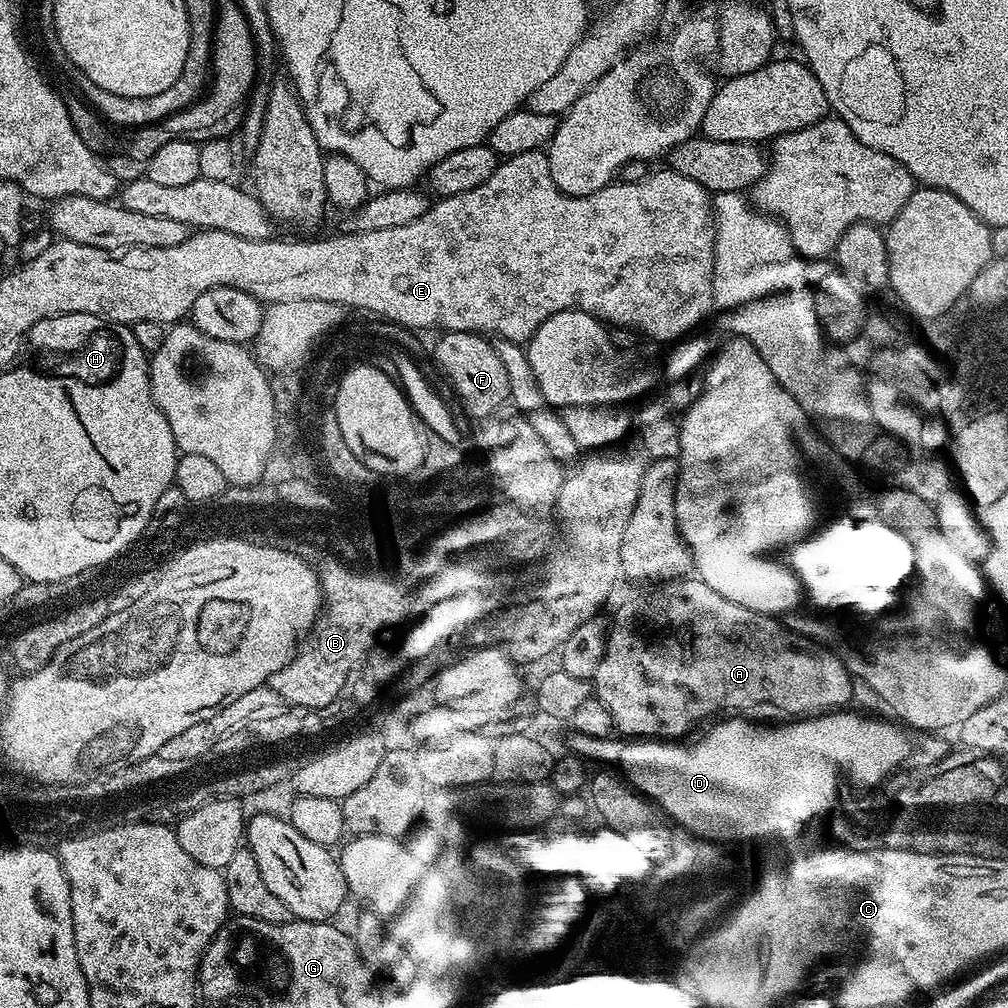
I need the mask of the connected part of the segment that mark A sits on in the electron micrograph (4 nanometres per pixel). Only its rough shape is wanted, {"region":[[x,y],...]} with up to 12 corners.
{"region":[[699,578],[611,617],[594,696],[628,738],[840,710],[839,656]]}

